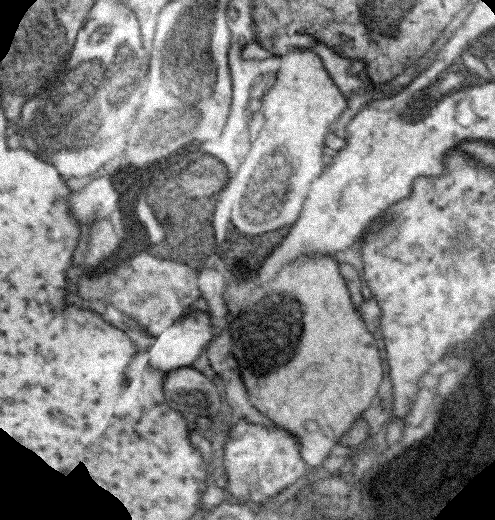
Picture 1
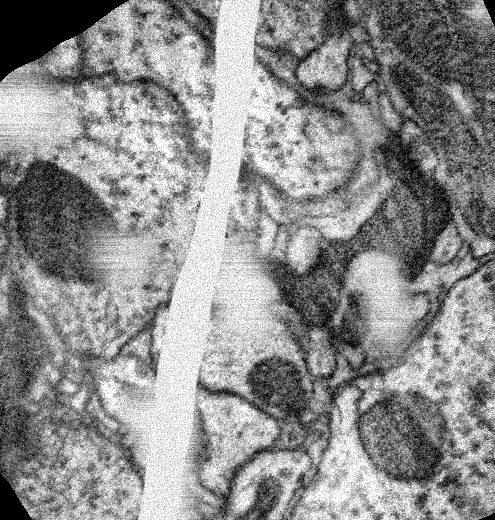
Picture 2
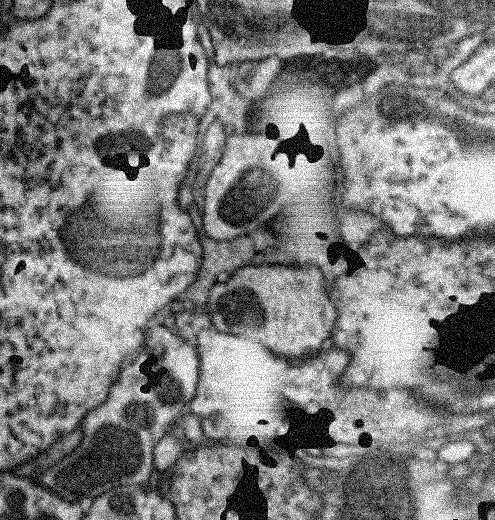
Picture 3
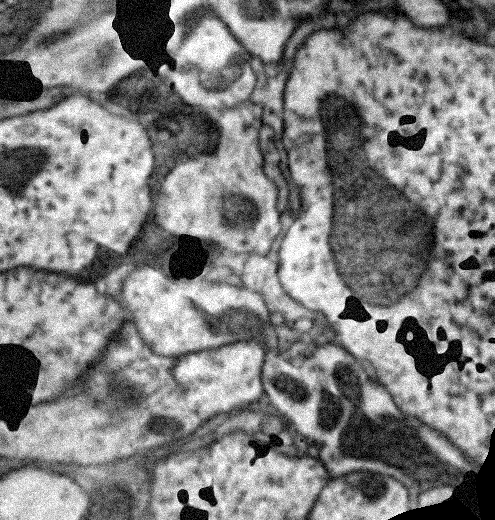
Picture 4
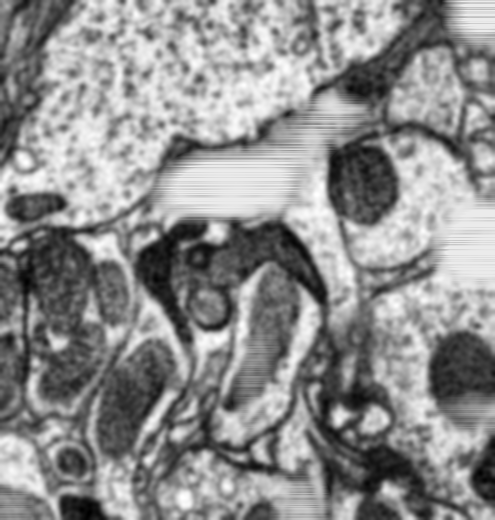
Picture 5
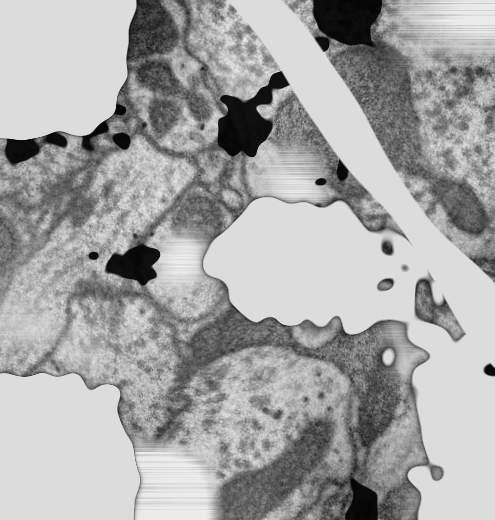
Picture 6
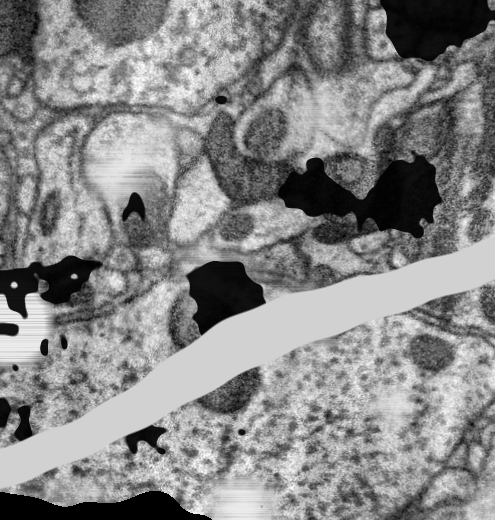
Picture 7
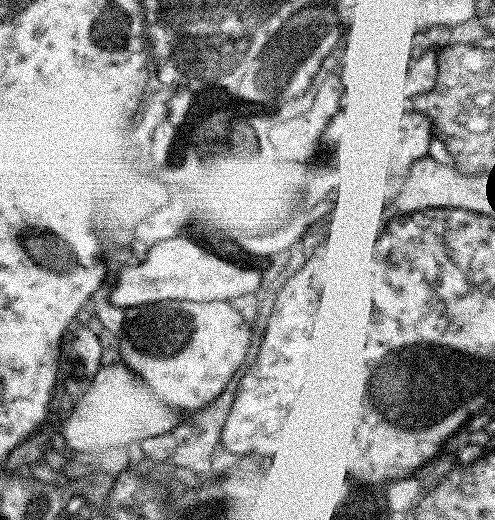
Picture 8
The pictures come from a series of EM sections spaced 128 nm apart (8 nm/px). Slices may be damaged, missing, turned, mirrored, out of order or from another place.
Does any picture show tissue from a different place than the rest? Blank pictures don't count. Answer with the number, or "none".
none

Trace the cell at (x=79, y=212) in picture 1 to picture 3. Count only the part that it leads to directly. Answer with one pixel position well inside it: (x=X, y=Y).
(x=254, y=79)

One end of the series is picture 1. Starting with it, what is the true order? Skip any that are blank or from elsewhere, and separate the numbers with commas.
1, 5, 8, 7, 2, 3, 6, 4

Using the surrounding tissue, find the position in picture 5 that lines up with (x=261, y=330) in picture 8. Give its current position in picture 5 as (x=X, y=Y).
(x=391, y=285)

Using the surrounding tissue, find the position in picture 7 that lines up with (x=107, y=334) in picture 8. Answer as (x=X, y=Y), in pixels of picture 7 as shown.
(x=130, y=267)

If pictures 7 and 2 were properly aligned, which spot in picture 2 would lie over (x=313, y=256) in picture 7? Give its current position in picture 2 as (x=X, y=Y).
(x=416, y=304)

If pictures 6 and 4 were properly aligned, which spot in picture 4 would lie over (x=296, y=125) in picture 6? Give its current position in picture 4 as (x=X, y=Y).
(x=375, y=275)

